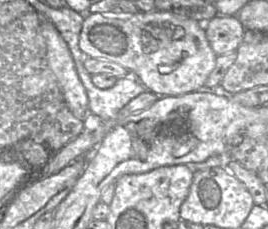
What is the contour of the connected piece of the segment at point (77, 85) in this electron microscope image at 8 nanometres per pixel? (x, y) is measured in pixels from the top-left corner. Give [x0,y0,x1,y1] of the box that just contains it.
[42,17,89,120]

